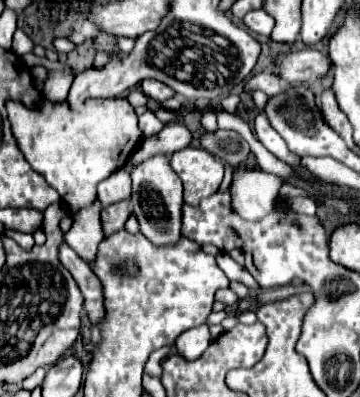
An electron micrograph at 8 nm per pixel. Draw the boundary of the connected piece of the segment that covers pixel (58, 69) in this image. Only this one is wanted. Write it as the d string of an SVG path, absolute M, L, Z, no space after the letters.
M32 53L23 55L22 59L29 67L40 65L48 70L48 78L44 82L44 94L46 94L48 100L52 100L52 102L66 100L70 84L74 80L74 74L72 74L74 70L72 68L68 68L62 62L50 62L47 58Z

